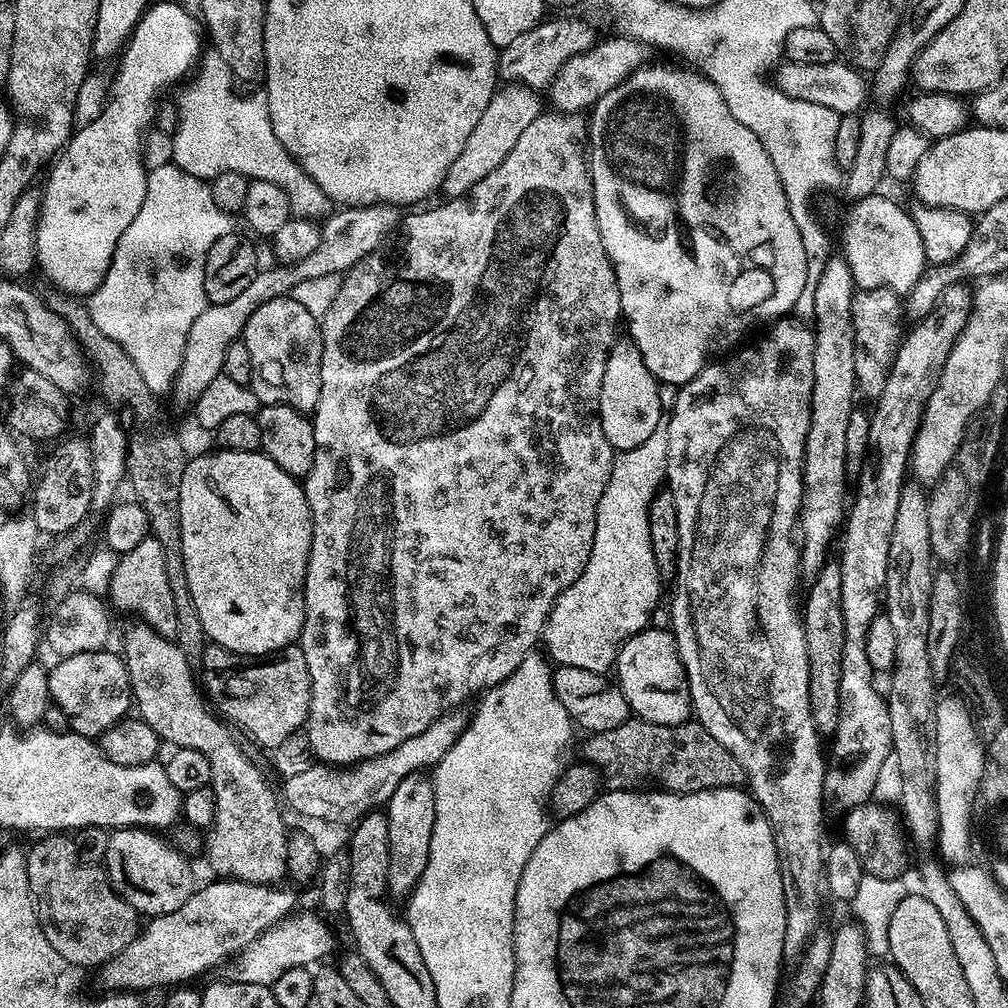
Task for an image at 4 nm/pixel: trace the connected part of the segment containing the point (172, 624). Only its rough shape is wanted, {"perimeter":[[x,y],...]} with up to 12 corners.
{"perimeter":[[162,546],[119,557],[111,603],[175,640],[177,611]]}

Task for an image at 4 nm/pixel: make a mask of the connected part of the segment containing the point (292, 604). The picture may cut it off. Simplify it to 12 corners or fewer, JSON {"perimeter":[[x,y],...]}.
{"perimeter":[[263,451],[193,455],[180,525],[211,643],[299,641],[312,515]]}

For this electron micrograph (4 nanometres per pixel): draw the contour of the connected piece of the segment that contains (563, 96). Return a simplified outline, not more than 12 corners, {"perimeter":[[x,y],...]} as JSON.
{"perimeter":[[625,36],[570,58],[546,89],[557,113],[591,109],[645,63]]}

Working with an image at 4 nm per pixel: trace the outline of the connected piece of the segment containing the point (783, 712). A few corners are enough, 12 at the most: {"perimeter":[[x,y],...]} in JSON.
{"perimeter":[[816,334],[679,385],[670,631],[817,935],[826,752],[796,591]]}

